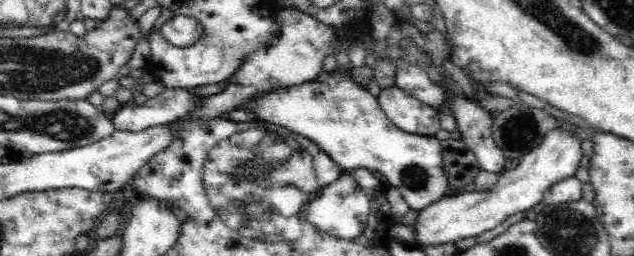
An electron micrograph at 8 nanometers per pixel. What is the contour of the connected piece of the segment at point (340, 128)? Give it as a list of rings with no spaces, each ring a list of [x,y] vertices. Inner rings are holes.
[[[337,65],[332,71],[322,71],[314,81],[258,93],[252,99],[246,99],[243,110],[253,114],[254,121],[281,125],[291,133],[310,139],[325,151],[344,173],[358,167],[380,171],[390,181],[390,186],[393,185],[400,190],[404,201],[412,209],[423,210],[448,191],[448,176],[442,162],[440,140],[435,136],[411,134],[398,129],[381,110],[377,97],[370,94],[366,87],[356,82],[350,73],[342,71]]]

